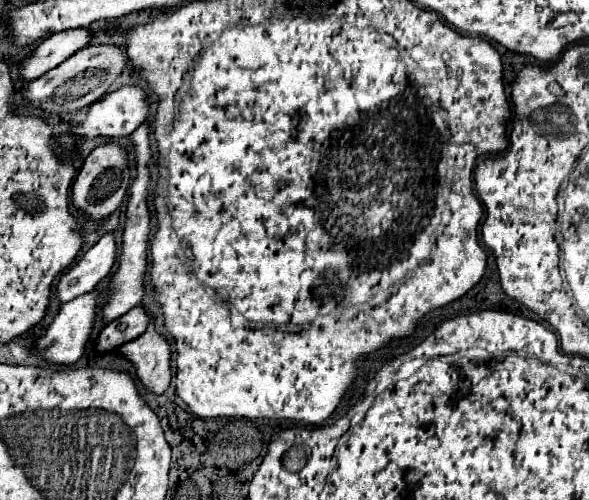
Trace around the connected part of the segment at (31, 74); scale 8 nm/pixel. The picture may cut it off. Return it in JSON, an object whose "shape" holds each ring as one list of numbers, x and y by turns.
{"shape":[[76,28,76,30,64,30,64,34,52,34,52,38,46,38,34,54,22,64,20,76,24,80,34,80,40,74,56,68,60,62,82,50,92,40,90,28]]}

